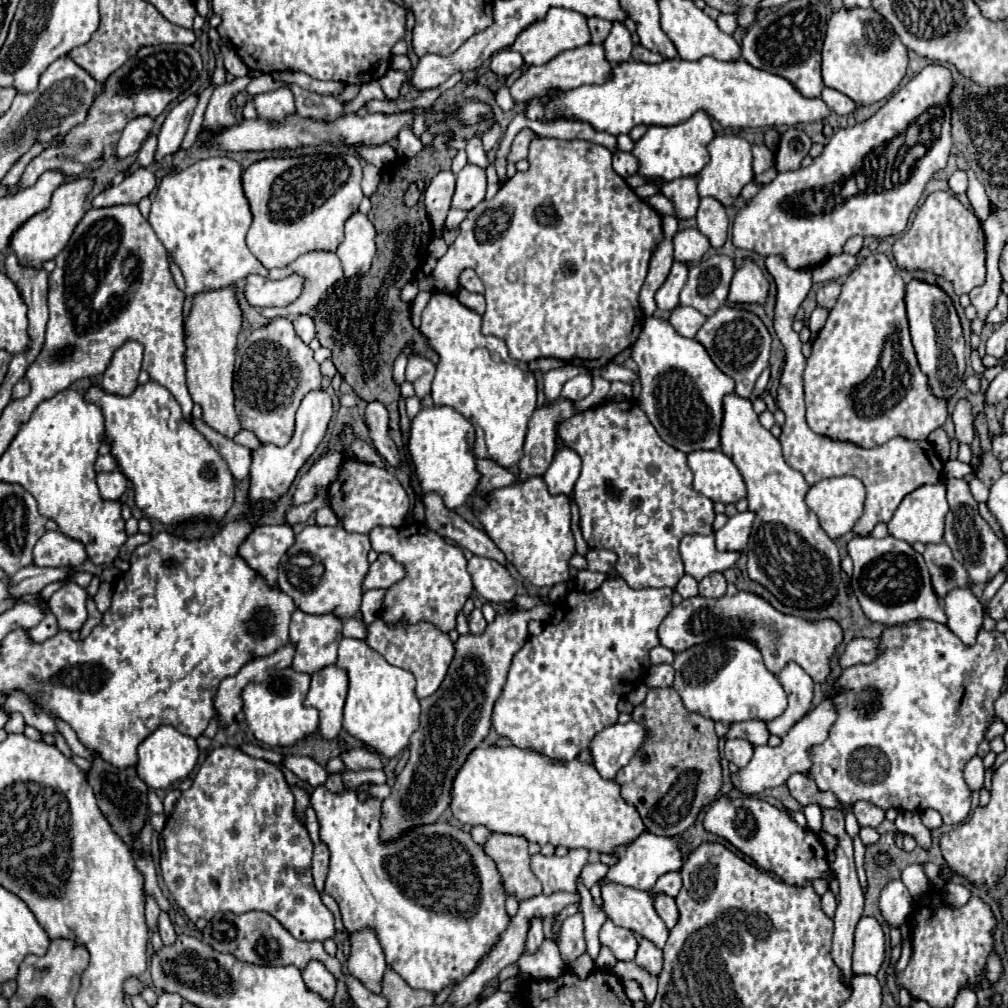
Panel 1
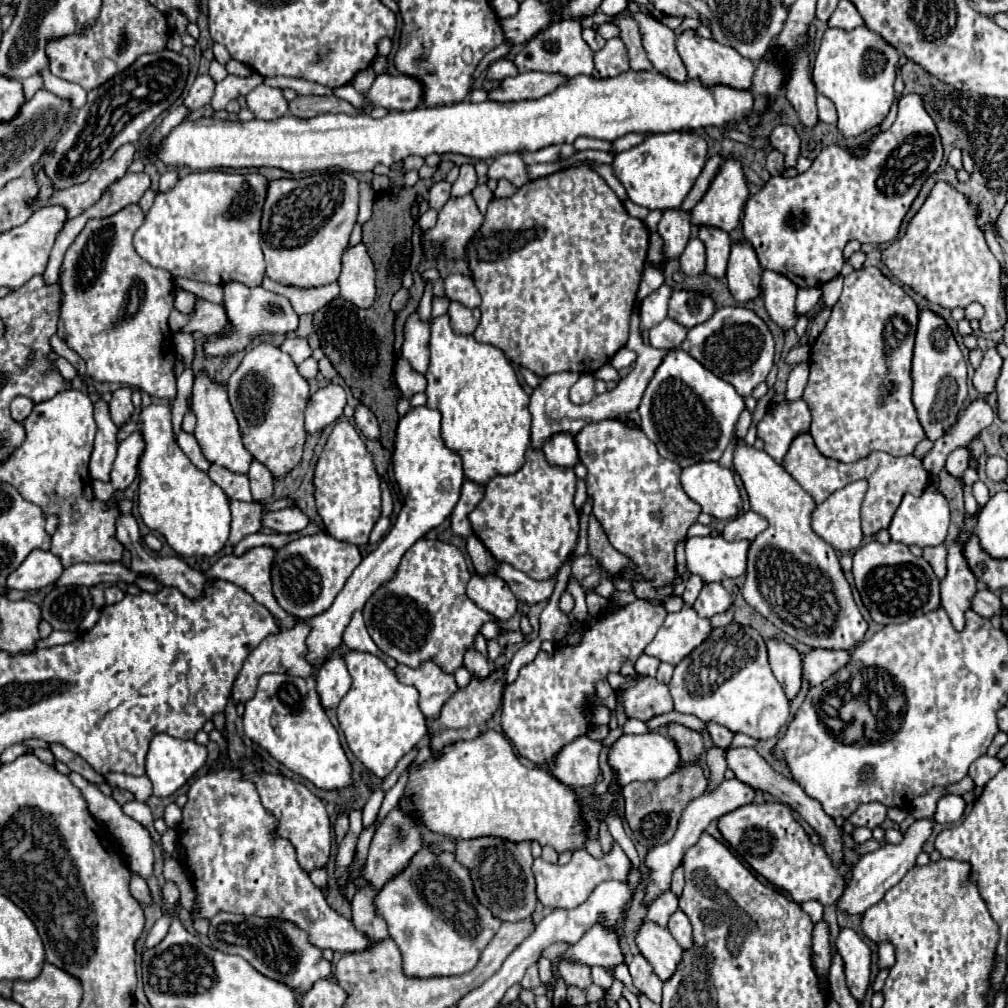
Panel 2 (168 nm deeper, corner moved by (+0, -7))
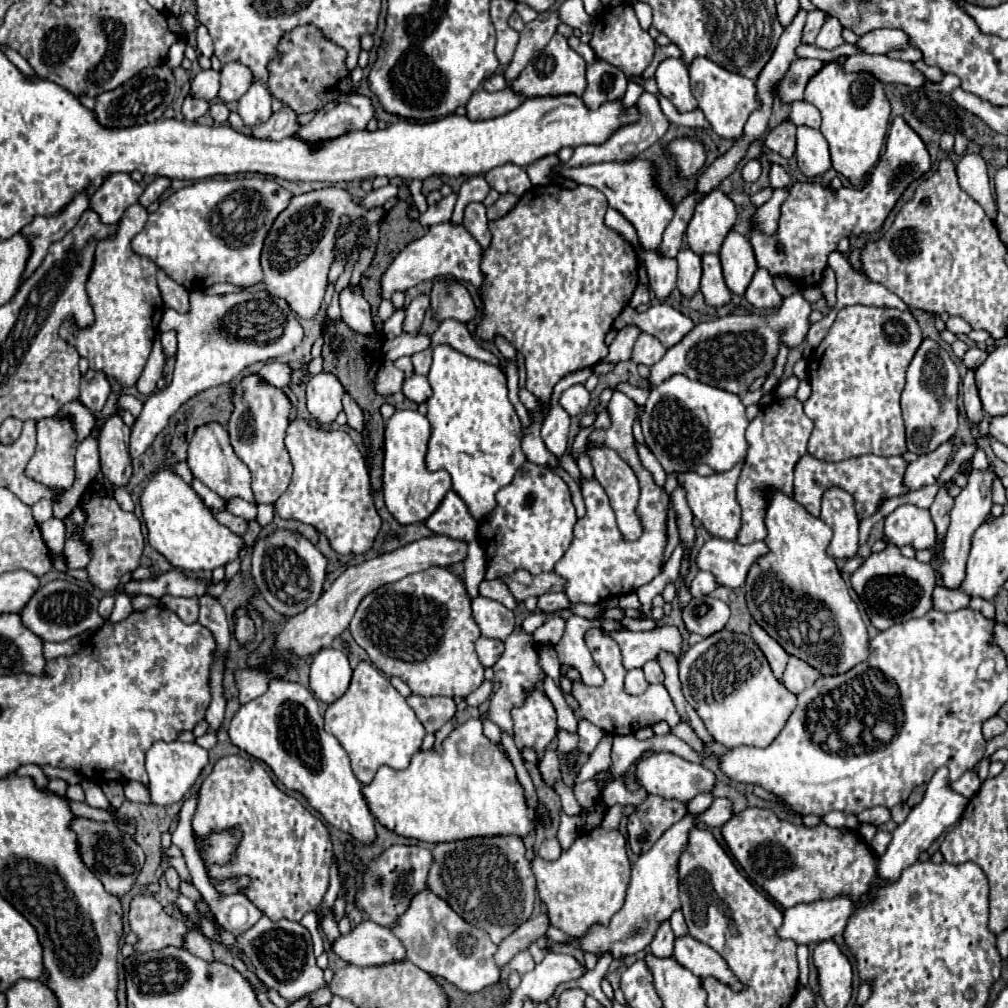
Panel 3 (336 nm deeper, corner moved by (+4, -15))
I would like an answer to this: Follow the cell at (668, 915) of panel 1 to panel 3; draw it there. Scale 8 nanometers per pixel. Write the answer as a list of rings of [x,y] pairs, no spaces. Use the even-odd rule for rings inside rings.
[[[690,935],[676,939],[676,949],[674,949],[674,959],[690,969],[696,977],[706,979],[714,977],[720,983],[728,985],[732,991],[742,991],[744,985],[738,981],[738,977],[730,971],[728,963],[708,945],[692,939]]]

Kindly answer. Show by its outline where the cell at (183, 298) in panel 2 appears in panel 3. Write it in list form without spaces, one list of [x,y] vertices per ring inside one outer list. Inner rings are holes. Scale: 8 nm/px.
[[[172,331],[162,333],[162,335],[160,335],[160,343],[162,343],[162,351],[164,351],[166,361],[168,361],[170,357],[174,357],[174,353],[176,353],[176,335],[172,335]]]

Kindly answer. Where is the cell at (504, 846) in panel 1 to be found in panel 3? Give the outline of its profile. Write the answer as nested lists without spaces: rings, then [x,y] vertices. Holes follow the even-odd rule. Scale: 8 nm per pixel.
[[[518,835],[436,843],[432,849],[434,863],[428,873],[428,889],[444,899],[466,923],[484,929],[498,945],[528,921],[534,909],[536,879],[524,853],[526,849]]]

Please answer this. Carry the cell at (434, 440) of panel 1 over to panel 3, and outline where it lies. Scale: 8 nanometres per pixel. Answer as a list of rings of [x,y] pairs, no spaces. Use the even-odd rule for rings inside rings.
[[[396,411],[384,429],[384,475],[382,475],[382,493],[388,511],[396,517],[398,523],[422,523],[436,507],[440,499],[450,489],[450,475],[446,471],[430,473],[426,469],[424,457],[430,439],[430,421],[418,411]]]

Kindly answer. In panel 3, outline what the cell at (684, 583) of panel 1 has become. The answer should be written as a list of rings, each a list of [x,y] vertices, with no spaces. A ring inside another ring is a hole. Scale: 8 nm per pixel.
[[[700,571],[700,573],[694,577],[694,581],[690,583],[690,591],[692,591],[694,597],[708,595],[708,593],[712,593],[716,587],[718,587],[716,577],[714,577],[712,573],[708,573],[708,571]]]

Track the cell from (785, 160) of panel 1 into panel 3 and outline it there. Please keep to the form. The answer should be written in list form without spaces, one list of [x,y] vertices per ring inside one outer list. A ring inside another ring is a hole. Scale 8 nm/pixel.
[[[790,121],[780,123],[776,129],[772,129],[766,135],[764,145],[770,151],[774,151],[774,153],[778,153],[778,155],[782,155],[786,159],[790,159],[794,155],[794,151],[796,151],[796,125],[790,123]]]

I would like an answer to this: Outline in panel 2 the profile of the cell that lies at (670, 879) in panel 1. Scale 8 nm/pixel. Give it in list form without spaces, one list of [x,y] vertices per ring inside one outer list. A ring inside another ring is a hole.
[[[666,891],[662,893],[660,897],[656,897],[650,907],[648,907],[648,919],[658,923],[658,925],[666,925],[668,923],[668,917],[678,909],[678,897],[672,893],[672,891]]]

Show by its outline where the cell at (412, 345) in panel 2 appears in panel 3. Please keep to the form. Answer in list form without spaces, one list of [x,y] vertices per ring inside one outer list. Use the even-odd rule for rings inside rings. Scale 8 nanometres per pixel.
[[[424,293],[412,299],[412,303],[406,309],[406,321],[404,321],[404,331],[406,333],[410,333],[410,335],[416,335],[418,333],[428,305],[430,305],[430,299]]]

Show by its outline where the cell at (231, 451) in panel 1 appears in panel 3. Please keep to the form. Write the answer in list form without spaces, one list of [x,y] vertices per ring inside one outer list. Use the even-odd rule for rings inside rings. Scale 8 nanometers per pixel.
[[[230,499],[228,505],[226,505],[226,509],[228,509],[232,515],[236,515],[236,517],[246,519],[248,523],[252,523],[252,521],[256,519],[256,505],[254,505],[254,503],[248,503],[248,501],[244,501],[244,499]]]

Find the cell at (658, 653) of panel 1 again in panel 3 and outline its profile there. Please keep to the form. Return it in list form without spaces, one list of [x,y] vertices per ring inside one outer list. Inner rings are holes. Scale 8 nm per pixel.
[[[632,669],[632,671],[626,673],[626,679],[624,679],[624,689],[626,689],[626,693],[630,693],[630,695],[640,695],[640,693],[646,691],[646,687],[648,687],[648,683],[646,683],[646,679],[644,679],[642,669]]]

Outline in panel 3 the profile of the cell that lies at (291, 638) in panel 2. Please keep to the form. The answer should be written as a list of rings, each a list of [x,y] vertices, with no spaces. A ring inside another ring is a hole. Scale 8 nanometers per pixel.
[[[430,535],[430,537],[422,537],[414,543],[408,543],[392,553],[382,553],[374,559],[366,559],[362,563],[350,565],[322,595],[320,599],[310,605],[304,613],[294,615],[292,619],[286,621],[284,629],[278,633],[278,641],[276,641],[276,649],[284,651],[284,649],[292,649],[298,657],[306,657],[310,653],[318,653],[322,647],[330,647],[332,641],[348,629],[348,623],[358,607],[358,603],[372,591],[376,591],[378,587],[386,585],[386,583],[394,583],[410,573],[418,573],[424,571],[432,565],[438,567],[448,567],[452,563],[460,563],[466,559],[468,551],[468,543],[466,541],[458,541],[452,539],[448,535]]]

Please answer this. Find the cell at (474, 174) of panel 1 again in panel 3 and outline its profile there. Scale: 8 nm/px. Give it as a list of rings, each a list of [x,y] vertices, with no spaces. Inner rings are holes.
[[[440,223],[436,227],[430,227],[422,239],[406,245],[406,249],[402,249],[400,255],[390,263],[390,267],[384,271],[380,279],[380,297],[390,299],[392,293],[396,291],[408,291],[410,287],[440,275],[464,279],[472,283],[476,289],[480,289],[484,281],[480,261],[482,261],[482,247],[476,243],[476,239],[472,239],[472,235],[468,235],[468,231],[464,231],[462,225]]]

